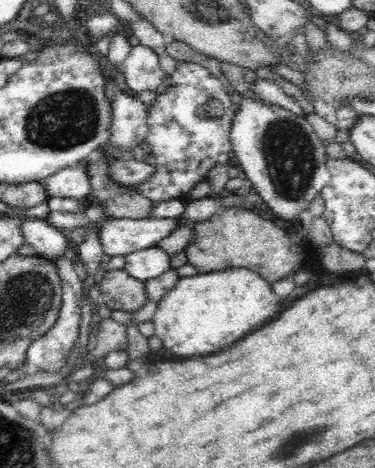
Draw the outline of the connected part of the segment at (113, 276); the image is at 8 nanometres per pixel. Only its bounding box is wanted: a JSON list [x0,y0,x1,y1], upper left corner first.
[99,269,146,312]

